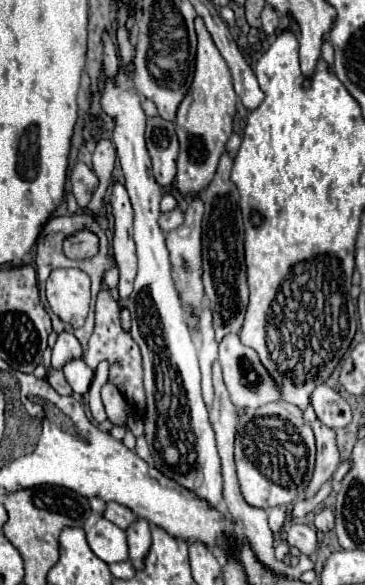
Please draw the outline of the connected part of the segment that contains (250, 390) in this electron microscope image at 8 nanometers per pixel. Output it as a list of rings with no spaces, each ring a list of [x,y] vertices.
[[[226,335],[224,337],[224,341],[220,343],[218,361],[220,361],[222,371],[224,371],[224,381],[226,381],[230,399],[238,409],[250,409],[250,407],[256,409],[256,407],[266,405],[270,401],[282,401],[282,389],[276,385],[276,381],[266,371],[266,367],[262,367],[258,353],[250,347],[244,347],[240,343],[238,335]]]

